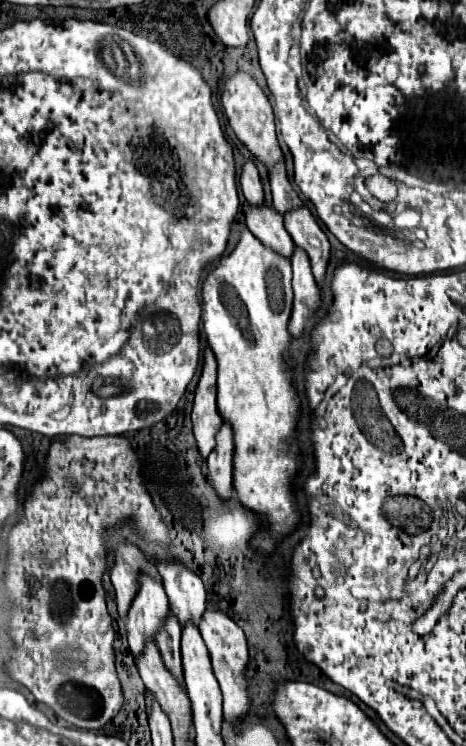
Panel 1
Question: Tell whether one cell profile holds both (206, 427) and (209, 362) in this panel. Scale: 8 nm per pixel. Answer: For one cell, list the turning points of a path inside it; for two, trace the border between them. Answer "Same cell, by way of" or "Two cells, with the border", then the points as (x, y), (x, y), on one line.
Same cell, by way of (205, 394)

